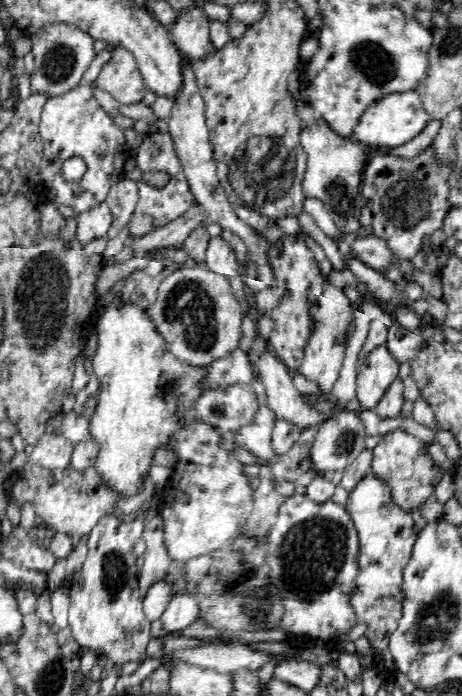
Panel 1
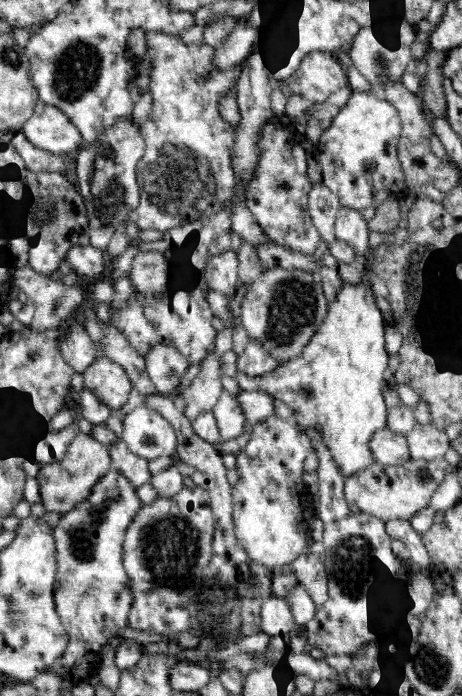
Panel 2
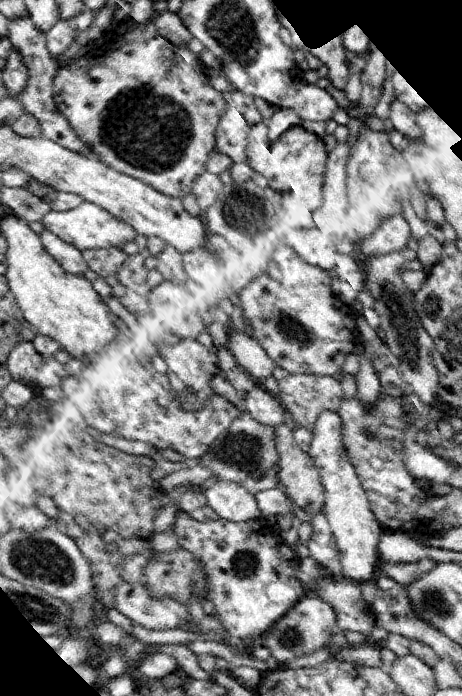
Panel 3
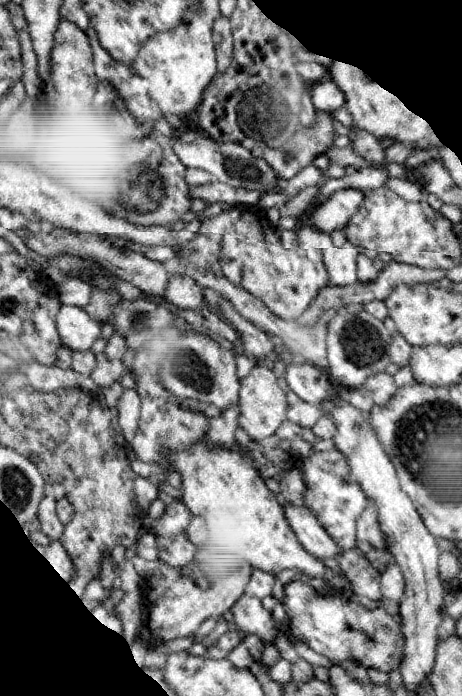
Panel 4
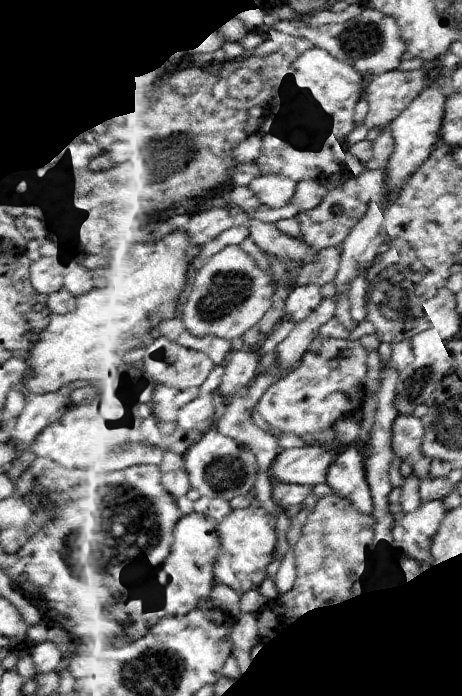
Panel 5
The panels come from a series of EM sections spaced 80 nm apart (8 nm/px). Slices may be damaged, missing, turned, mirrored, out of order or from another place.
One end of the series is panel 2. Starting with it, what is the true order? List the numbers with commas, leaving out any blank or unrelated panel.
2, 1, 5, 4, 3

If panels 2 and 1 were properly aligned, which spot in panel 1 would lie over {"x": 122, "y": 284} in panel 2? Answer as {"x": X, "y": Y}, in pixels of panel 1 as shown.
{"x": 325, "y": 277}

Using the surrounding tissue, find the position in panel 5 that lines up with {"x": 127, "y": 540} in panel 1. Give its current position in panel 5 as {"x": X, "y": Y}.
{"x": 20, "y": 395}

